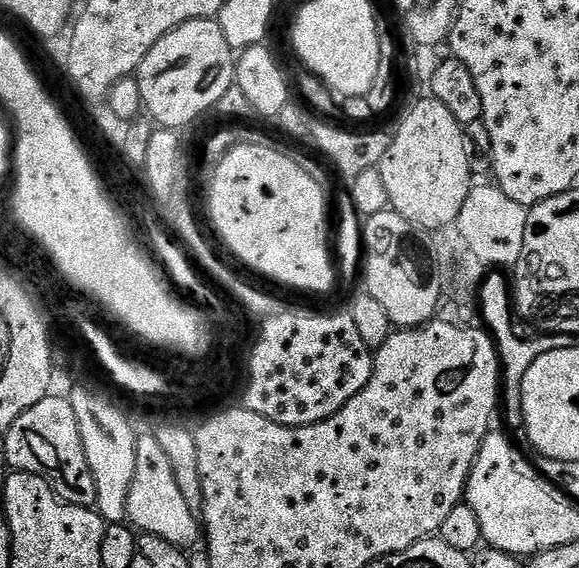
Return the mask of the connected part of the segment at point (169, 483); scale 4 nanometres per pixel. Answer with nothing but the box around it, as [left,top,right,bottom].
[126,434,200,550]

